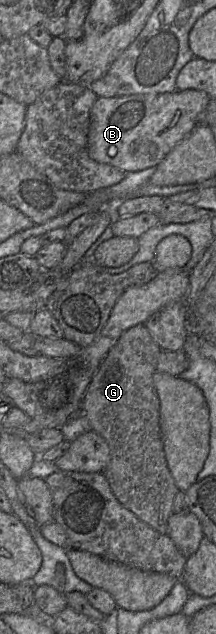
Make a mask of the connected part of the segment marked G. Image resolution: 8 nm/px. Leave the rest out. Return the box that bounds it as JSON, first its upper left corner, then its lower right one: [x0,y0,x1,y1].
[81,324,177,535]

